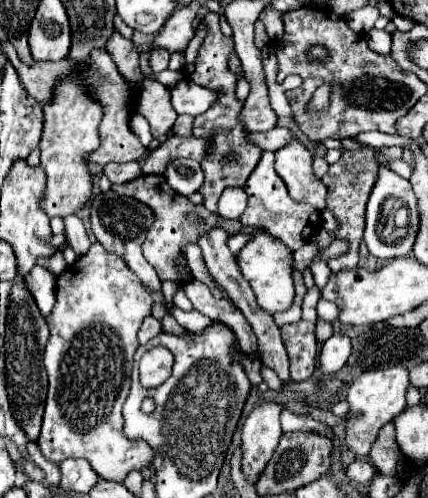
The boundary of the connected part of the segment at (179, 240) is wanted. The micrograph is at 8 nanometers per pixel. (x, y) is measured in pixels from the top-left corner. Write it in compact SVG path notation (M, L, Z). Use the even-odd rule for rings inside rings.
M142 174L138 176L136 180L130 180L126 184L116 184L112 186L114 192L122 194L122 196L132 196L144 204L148 204L154 214L156 214L156 220L152 224L152 228L148 230L148 236L146 236L146 242L142 244L142 250L144 250L144 258L154 266L156 274L160 280L190 280L192 278L192 272L186 270L186 272L178 272L178 258L184 256L186 252L186 246L188 244L198 244L198 238L206 232L210 232L212 228L224 228L228 232L228 236L236 236L240 234L240 230L244 228L240 220L224 220L222 216L218 214L212 214L208 212L204 206L196 206L192 204L188 198L176 194L168 184L166 184L166 178L164 176L158 176L158 174ZM188 212L196 212L200 218L202 218L202 224L192 224L192 222L186 222L184 214Z

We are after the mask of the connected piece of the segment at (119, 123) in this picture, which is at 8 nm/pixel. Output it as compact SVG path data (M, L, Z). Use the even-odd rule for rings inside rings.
M94 50L90 54L92 68L86 72L82 78L82 84L88 86L88 90L98 98L98 102L104 106L104 118L100 122L100 148L88 156L88 162L96 162L100 166L108 162L132 162L132 160L142 160L146 156L146 148L138 140L138 136L130 130L128 116L130 108L128 102L134 98L134 92L126 86L128 82L122 80L122 76L116 70L114 60L110 60L110 54L106 50Z

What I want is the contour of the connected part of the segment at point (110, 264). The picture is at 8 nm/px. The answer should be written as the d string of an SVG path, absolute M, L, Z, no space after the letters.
M94 242L90 250L56 280L56 306L46 318L50 338L44 352L44 366L48 372L48 398L38 446L48 460L60 464L66 458L86 458L104 480L122 482L130 470L150 468L154 462L154 448L146 442L130 442L122 436L122 404L130 390L132 358L138 350L138 330L146 316L152 314L152 296L140 284L134 272L116 256Z

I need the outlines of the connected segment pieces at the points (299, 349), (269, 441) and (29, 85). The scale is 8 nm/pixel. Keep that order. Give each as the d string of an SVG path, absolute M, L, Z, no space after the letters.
M312 286L302 304L302 318L296 324L282 326L282 342L290 358L290 376L292 380L306 380L316 368L316 304L320 300L320 290Z
M268 402L256 406L242 426L242 450L244 450L244 474L250 482L256 482L264 466L272 458L278 440L282 436L280 428L282 406L278 402Z
M4 40L2 42L2 50L8 56L8 60L12 62L12 66L18 72L18 78L22 78L24 88L30 92L30 96L34 96L40 104L50 102L54 86L58 84L58 80L70 72L70 64L66 60L58 60L58 62L38 62L34 66L26 66L18 60L14 46Z

